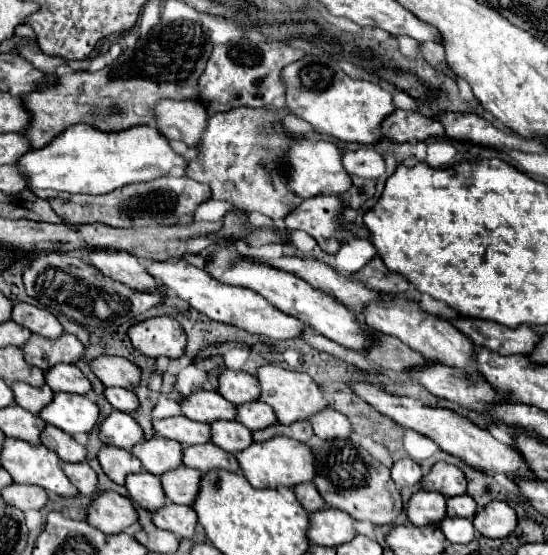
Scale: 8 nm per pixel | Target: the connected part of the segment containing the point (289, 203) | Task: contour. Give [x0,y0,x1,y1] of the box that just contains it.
[186,109,302,219]

